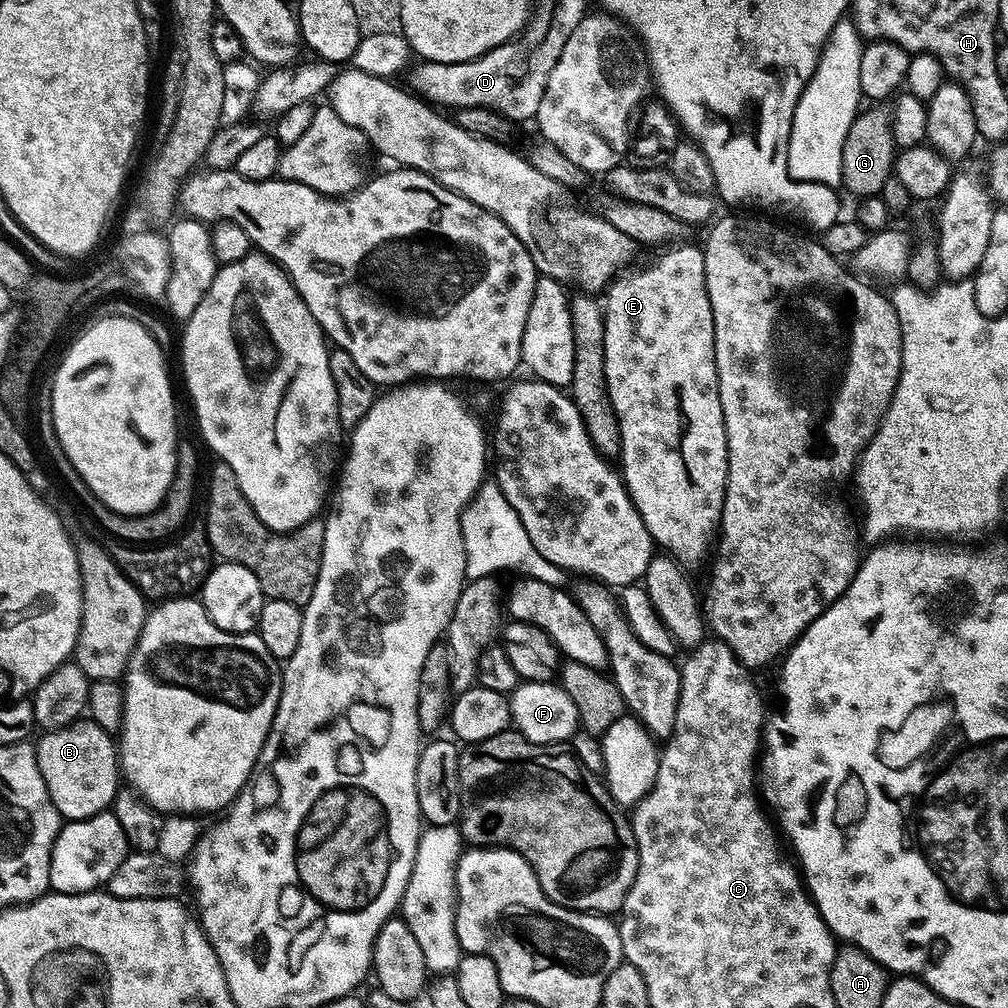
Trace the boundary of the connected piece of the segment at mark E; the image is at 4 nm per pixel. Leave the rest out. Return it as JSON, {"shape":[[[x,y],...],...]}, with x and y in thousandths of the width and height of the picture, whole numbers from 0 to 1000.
{"shape":[[[680,240],[667,244],[658,251],[656,258],[648,260],[644,266],[631,270],[628,274],[619,272],[602,287],[597,298],[599,308],[599,354],[601,355],[601,383],[605,391],[605,399],[609,403],[609,411],[613,415],[613,423],[617,431],[614,455],[619,456],[617,465],[618,480],[623,486],[624,494],[636,511],[641,526],[648,537],[655,540],[660,549],[671,556],[676,562],[694,560],[703,555],[712,532],[718,491],[722,481],[722,436],[720,423],[716,415],[716,399],[712,387],[712,367],[710,366],[710,348],[708,347],[708,312],[704,308],[704,296],[700,288],[698,275],[698,251],[689,241]]]}

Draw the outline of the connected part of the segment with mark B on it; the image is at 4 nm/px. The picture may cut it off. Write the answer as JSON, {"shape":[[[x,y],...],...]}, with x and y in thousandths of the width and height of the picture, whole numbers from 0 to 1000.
{"shape":[[[80,712],[64,722],[53,722],[43,727],[40,735],[35,735],[36,755],[42,768],[42,776],[46,776],[46,784],[64,814],[89,812],[93,808],[110,803],[111,793],[115,791],[121,767],[117,757],[117,738],[112,727],[101,724],[89,712]]]}

